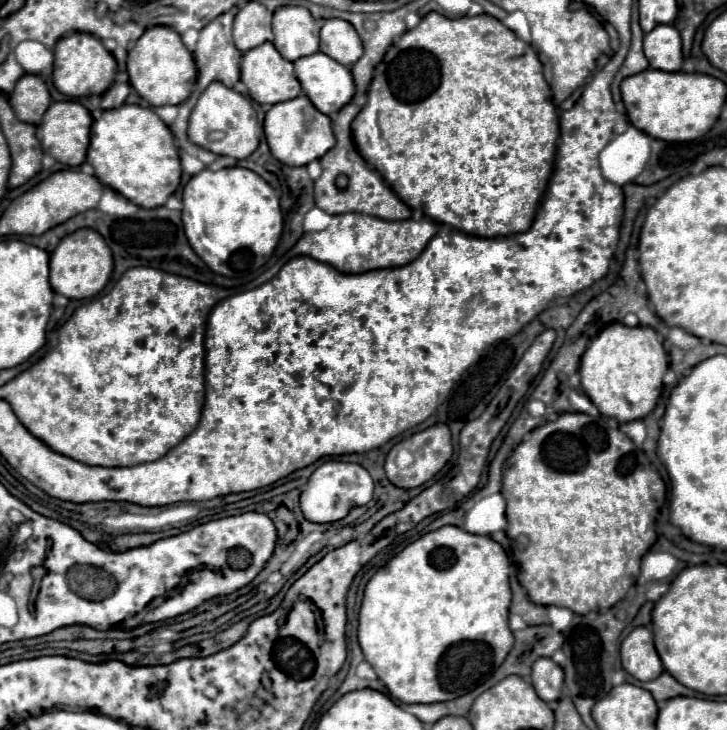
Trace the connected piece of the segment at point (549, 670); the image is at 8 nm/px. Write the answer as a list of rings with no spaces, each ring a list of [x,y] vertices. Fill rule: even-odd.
[[[549,657],[537,659],[533,663],[531,683],[543,701],[547,701],[547,703],[557,701],[561,697],[561,689],[563,689],[563,669]]]

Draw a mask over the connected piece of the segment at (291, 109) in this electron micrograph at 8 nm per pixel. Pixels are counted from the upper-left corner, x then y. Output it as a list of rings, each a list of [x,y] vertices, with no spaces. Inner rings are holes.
[[[299,95],[287,103],[277,103],[267,111],[265,137],[269,143],[271,155],[289,167],[303,167],[313,159],[323,157],[335,145],[329,117],[317,111],[315,105],[305,95]]]

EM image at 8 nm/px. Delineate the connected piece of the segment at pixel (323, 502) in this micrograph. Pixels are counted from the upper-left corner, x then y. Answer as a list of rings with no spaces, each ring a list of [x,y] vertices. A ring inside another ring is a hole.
[[[327,461],[319,465],[307,481],[307,487],[301,493],[301,511],[307,521],[313,523],[331,523],[343,519],[351,507],[365,505],[373,497],[373,479],[367,469],[357,463]]]

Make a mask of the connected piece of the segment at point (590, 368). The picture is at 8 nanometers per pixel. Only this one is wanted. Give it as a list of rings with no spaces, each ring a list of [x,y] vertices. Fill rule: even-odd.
[[[611,323],[607,325],[587,347],[587,351],[581,357],[581,387],[587,393],[587,397],[593,401],[593,405],[607,417],[615,417],[619,423],[643,419],[649,415],[657,403],[657,397],[661,393],[661,379],[667,371],[667,353],[663,349],[663,337],[651,329],[651,327],[627,327],[623,323]]]

